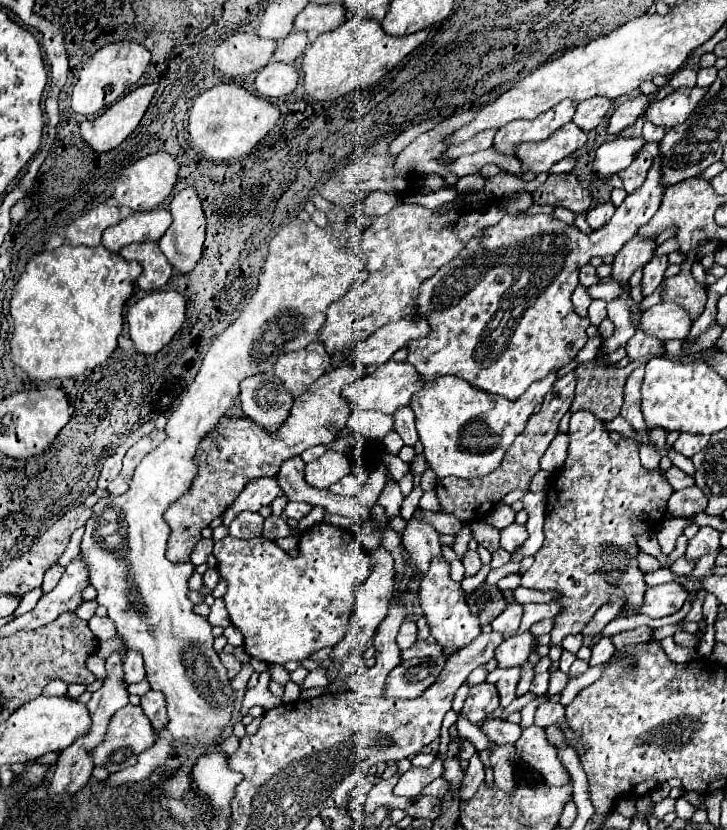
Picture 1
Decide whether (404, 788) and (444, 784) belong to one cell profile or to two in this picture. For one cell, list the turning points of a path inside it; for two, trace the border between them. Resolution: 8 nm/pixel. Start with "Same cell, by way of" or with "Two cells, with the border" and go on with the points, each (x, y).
Two cells, with the border (412, 798), (423, 792), (423, 790), (429, 784), (433, 784), (433, 782), (435, 782), (435, 780), (438, 777), (443, 777)

